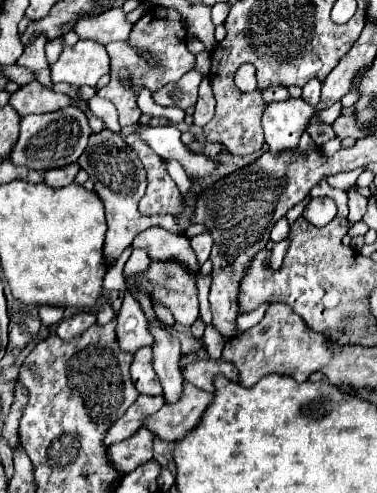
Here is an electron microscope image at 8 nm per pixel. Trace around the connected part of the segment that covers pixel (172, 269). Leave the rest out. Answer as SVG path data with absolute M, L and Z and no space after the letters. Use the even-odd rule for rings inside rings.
M151 259L151 265L147 271L127 277L127 287L131 293L141 291L149 295L153 305L161 303L173 313L179 325L189 327L199 317L199 303L197 303L197 287L193 283L185 283L185 277L193 277L193 273L185 273L185 267L179 261L153 261Z

